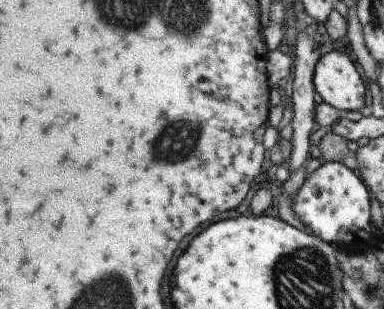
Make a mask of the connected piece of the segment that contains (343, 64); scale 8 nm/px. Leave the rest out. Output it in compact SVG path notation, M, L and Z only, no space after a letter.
M332 51L317 62L313 74L318 100L346 114L365 106L365 82L357 66L343 52Z

